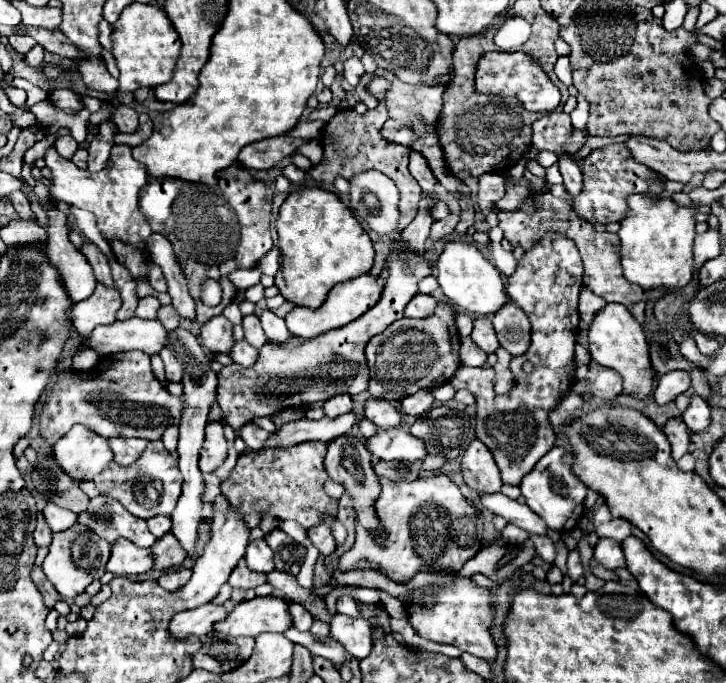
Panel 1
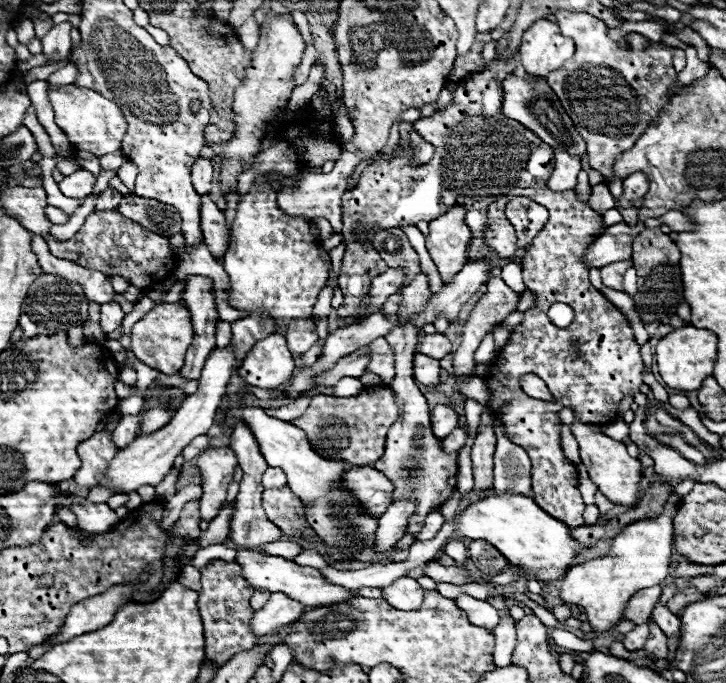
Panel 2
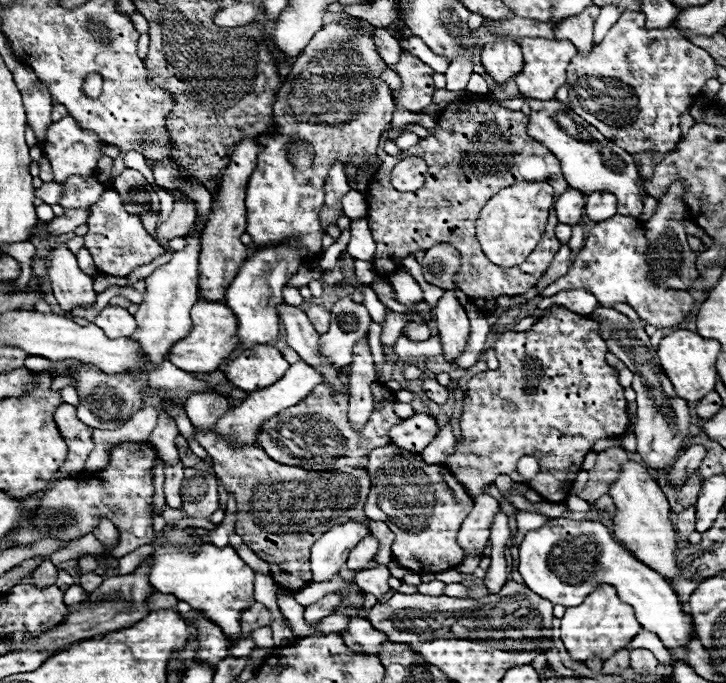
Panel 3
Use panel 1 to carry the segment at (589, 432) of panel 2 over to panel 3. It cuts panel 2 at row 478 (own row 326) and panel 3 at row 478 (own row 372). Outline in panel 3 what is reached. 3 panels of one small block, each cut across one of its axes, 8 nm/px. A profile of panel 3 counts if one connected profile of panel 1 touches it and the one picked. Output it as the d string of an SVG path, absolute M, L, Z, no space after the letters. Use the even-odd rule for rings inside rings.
M626 462L620 470L620 478L610 486L610 496L616 506L614 514L614 536L644 564L652 566L666 580L680 576L680 564L676 560L678 540L670 520L668 500L658 482L636 462Z

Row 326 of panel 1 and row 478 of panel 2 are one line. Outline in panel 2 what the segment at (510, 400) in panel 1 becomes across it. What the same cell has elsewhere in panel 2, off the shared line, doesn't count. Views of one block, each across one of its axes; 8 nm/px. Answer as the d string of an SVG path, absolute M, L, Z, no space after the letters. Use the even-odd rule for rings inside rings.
M512 188L510 194L496 198L488 206L488 226L484 232L485 244L491 247L492 252L496 252L498 258L512 258L517 250L517 236L514 234L514 228L504 216L504 206L514 196L528 196L528 198L536 200L538 204L546 206L548 212L550 212L550 220L548 220L544 232L532 240L530 250L528 250L526 258L522 260L524 284L526 284L526 288L530 288L538 296L536 308L530 308L530 310L524 312L524 322L514 328L514 332L510 334L510 340L500 350L500 356L490 362L492 370L488 370L488 374L484 376L486 386L490 390L490 404L488 406L490 406L490 412L494 414L494 418L504 424L504 432L510 438L510 442L522 446L528 452L530 460L532 460L534 500L540 504L542 510L546 510L550 516L564 522L568 528L578 528L578 526L584 524L584 520L582 520L584 502L582 502L582 496L578 492L578 474L574 470L574 464L570 460L564 460L562 438L560 438L562 422L558 418L558 412L562 408L572 408L572 412L578 414L578 418L582 422L588 422L588 424L614 424L618 420L620 400L626 394L640 392L644 362L642 362L642 356L640 356L640 346L634 342L634 334L632 334L632 328L630 328L628 320L624 318L624 314L610 300L606 300L602 296L600 290L596 290L590 284L588 268L582 264L584 250L594 242L596 232L602 228L602 216L592 212L592 208L586 202L580 202L576 198L574 190L552 192L548 188ZM554 302L564 302L564 304L572 306L574 320L572 320L570 326L558 328L548 320L548 308ZM526 372L534 372L536 376L540 376L546 382L546 386L552 394L552 400L542 402L542 400L530 398L522 392L518 380Z

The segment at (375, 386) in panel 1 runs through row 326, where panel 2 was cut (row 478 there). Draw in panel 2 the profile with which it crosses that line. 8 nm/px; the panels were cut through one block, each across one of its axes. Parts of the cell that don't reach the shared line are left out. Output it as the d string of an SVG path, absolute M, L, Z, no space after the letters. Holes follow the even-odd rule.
M396 326L386 340L390 342L394 362L396 362L396 378L390 384L394 394L396 394L396 404L400 408L400 418L396 424L388 430L386 436L386 450L384 458L380 458L374 468L380 470L388 480L394 484L392 502L400 498L414 498L416 500L416 510L410 516L408 522L408 534L412 538L418 536L420 528L424 526L424 520L430 512L440 508L446 500L452 498L454 488L456 488L456 474L458 474L458 454L446 454L440 448L440 438L436 438L430 430L430 408L426 404L424 394L414 382L412 374L412 358L416 354L416 346L420 340L420 328L416 326ZM418 490L418 494L408 494Z

